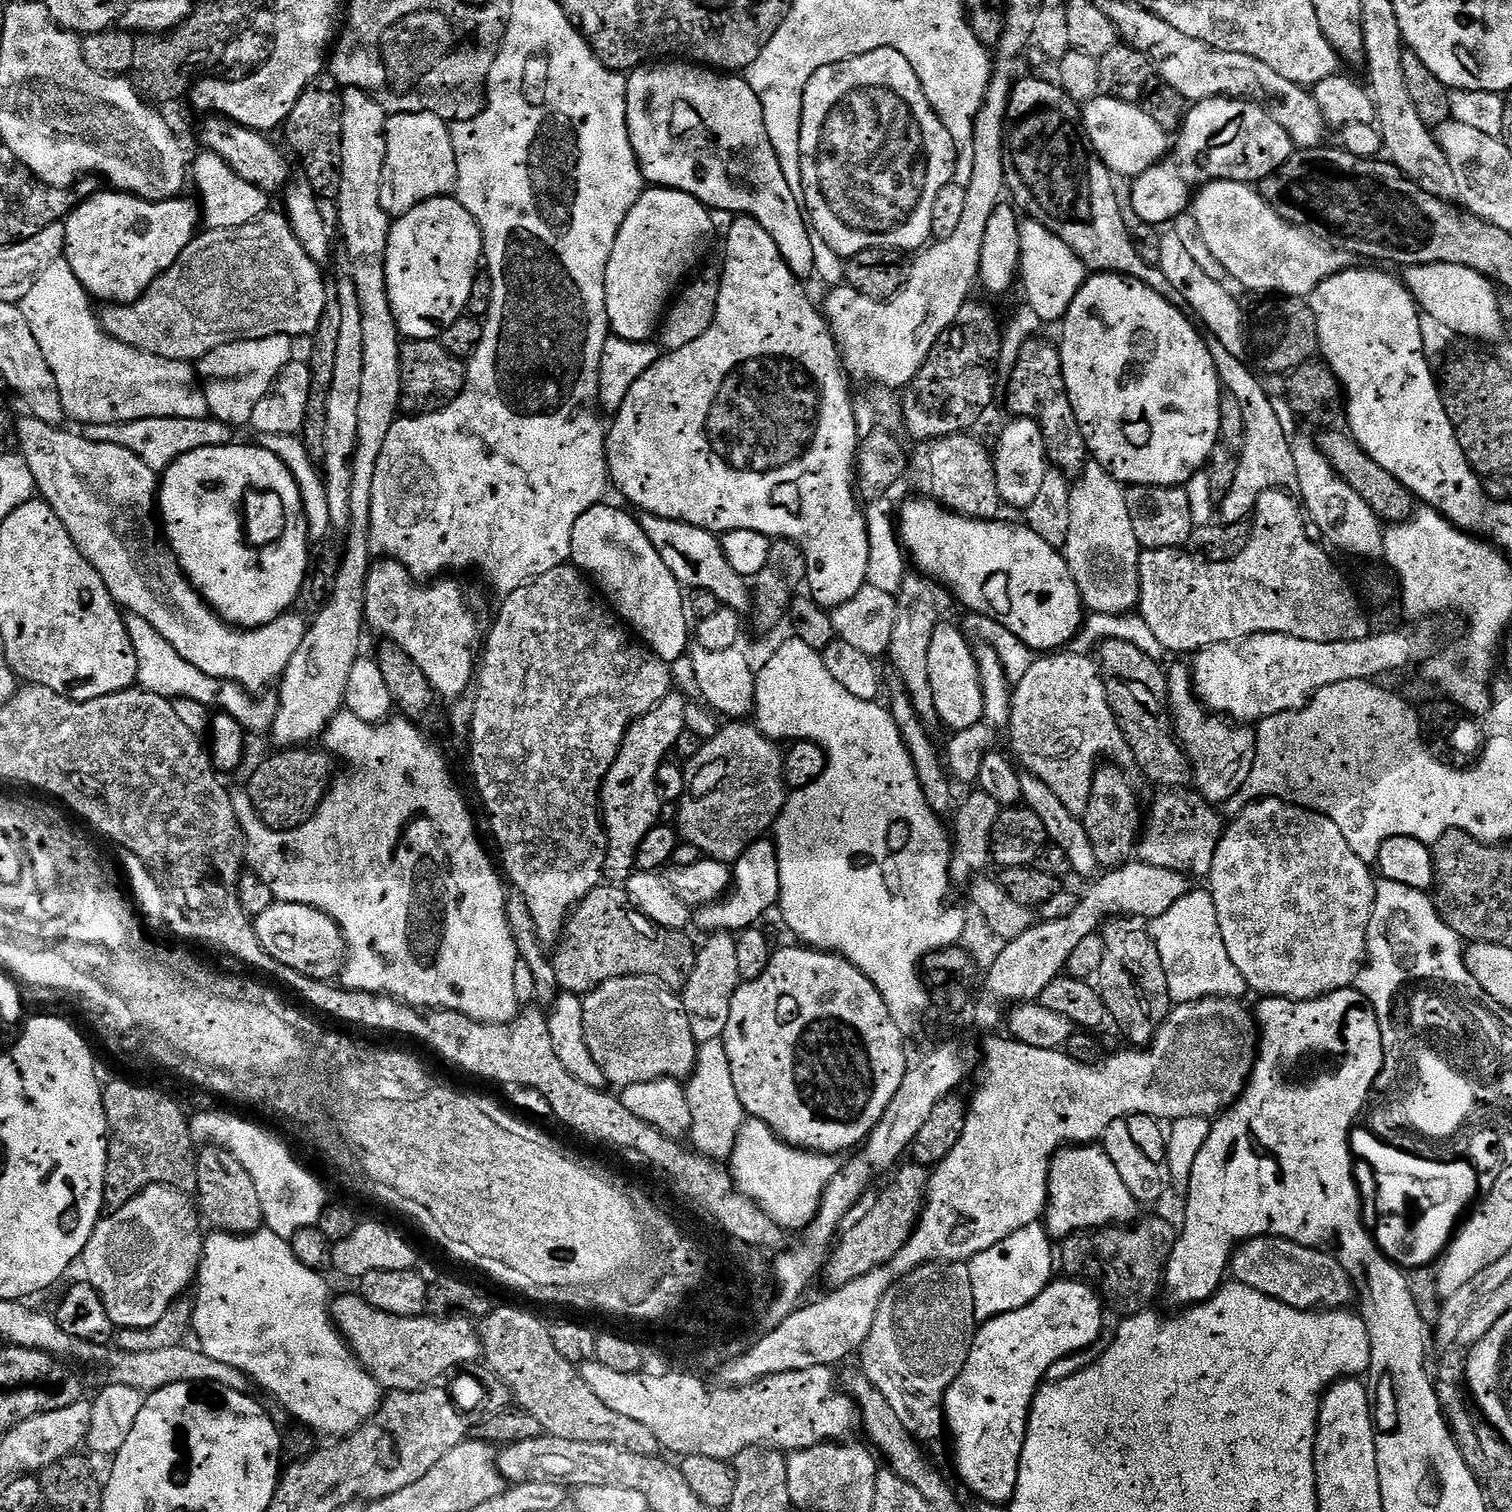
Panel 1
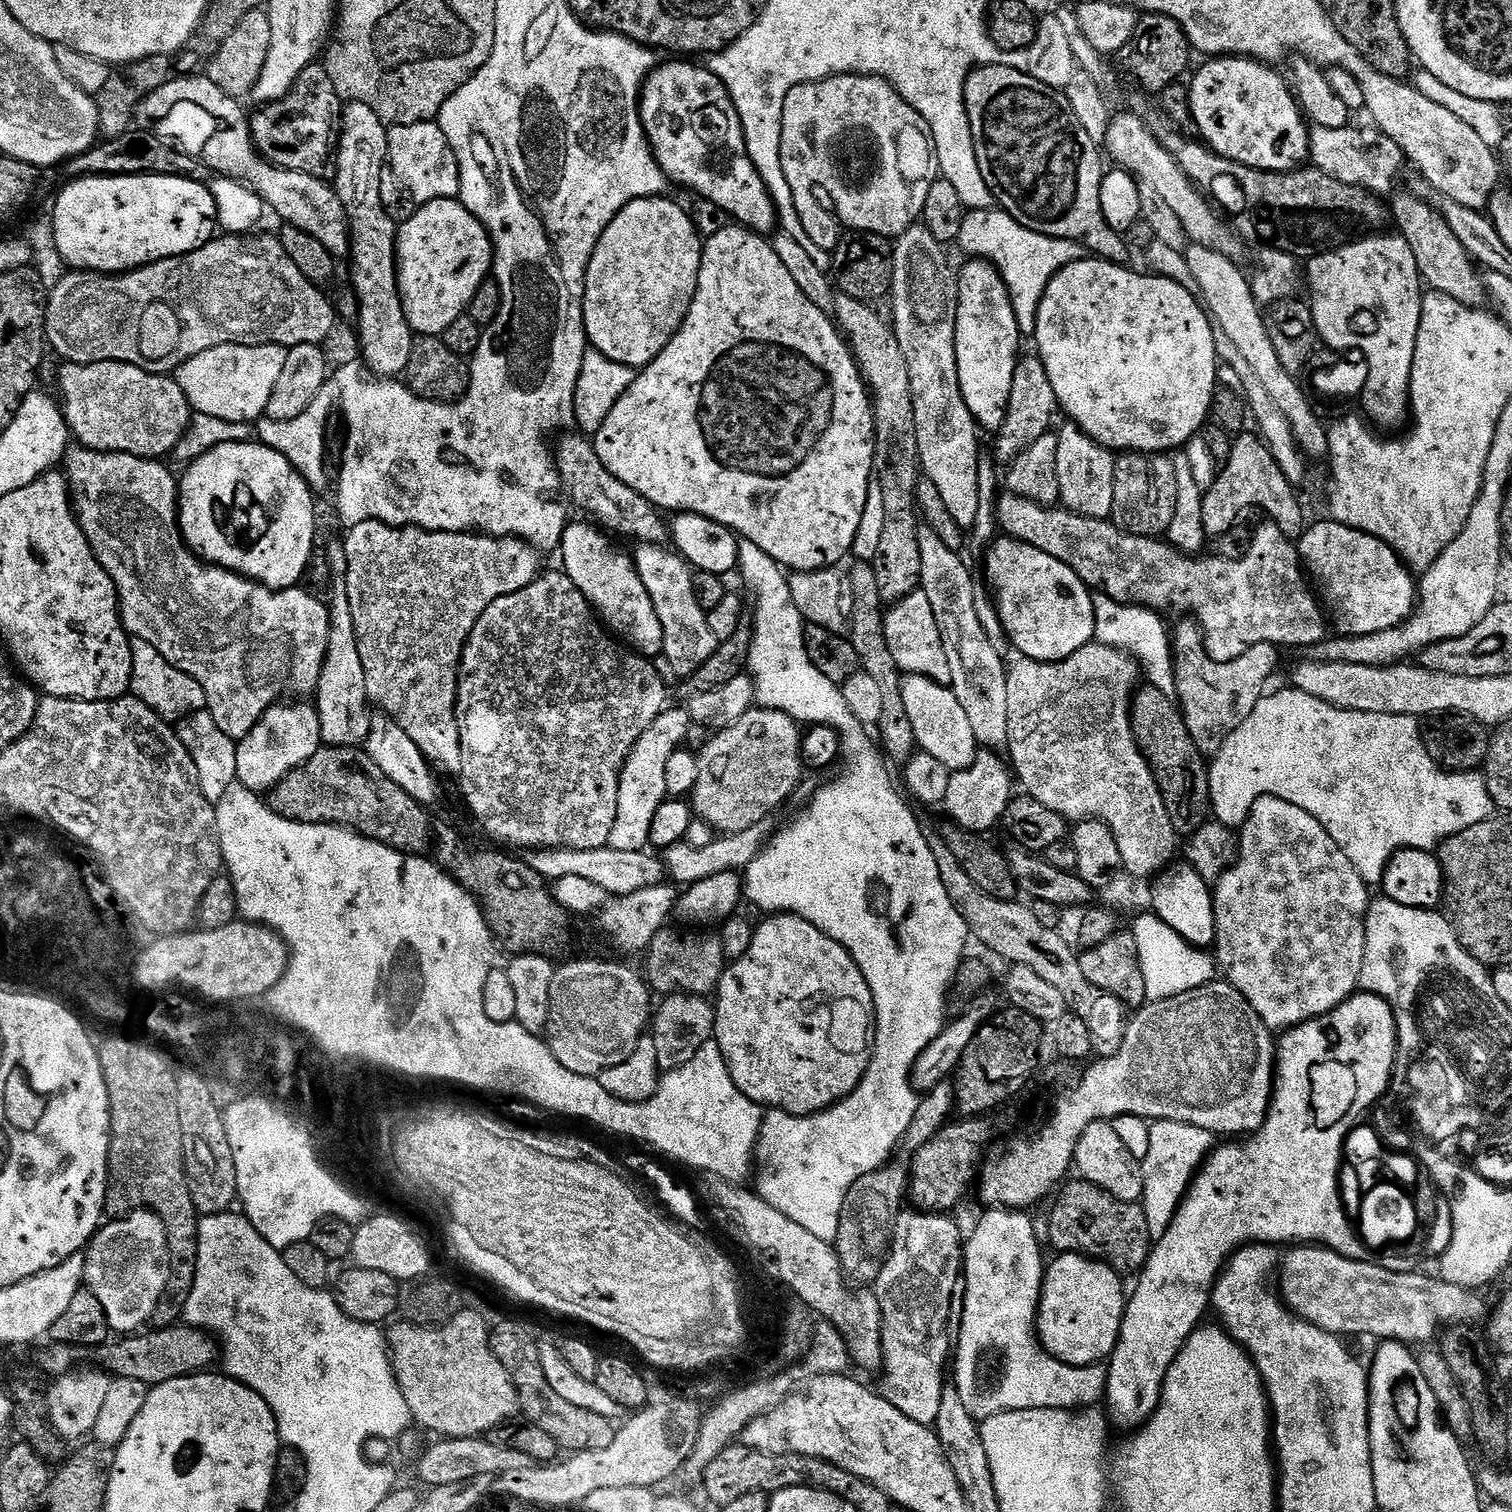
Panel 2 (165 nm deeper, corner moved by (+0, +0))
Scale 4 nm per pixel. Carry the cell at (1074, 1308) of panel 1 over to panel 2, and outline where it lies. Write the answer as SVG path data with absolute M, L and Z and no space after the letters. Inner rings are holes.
M1065 1252L1057 1257L1053 1264L1051 1261L1047 1265L1044 1287L1040 1290L1040 1310L1036 1318L1038 1339L1049 1352L1059 1354L1064 1363L1072 1365L1073 1368L1096 1366L1099 1360L1107 1361L1120 1342L1120 1328L1124 1325L1126 1311L1126 1292L1124 1296L1121 1273L1103 1260L1076 1252Z

